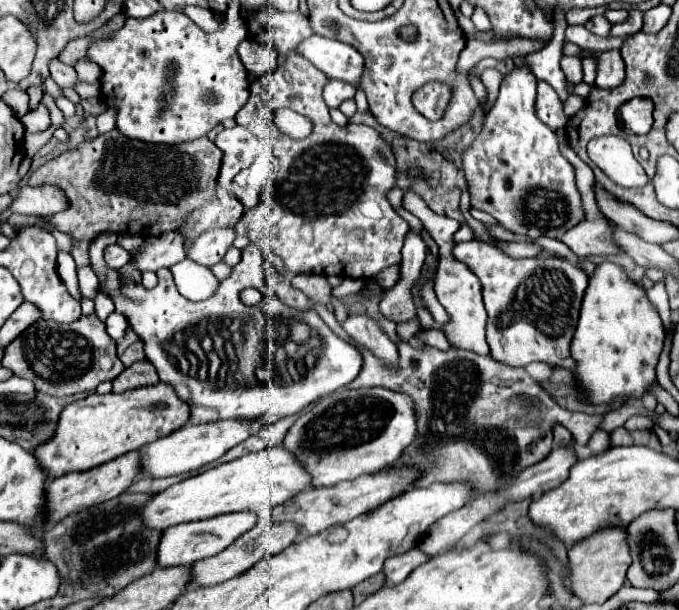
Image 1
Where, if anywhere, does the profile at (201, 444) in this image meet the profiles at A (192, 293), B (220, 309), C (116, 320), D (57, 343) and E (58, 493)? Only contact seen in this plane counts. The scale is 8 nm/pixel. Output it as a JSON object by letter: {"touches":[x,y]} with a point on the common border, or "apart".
{"A":"apart","B":{"touches":[220,419]},"C":"apart","D":"apart","E":{"touches":[140,459]}}

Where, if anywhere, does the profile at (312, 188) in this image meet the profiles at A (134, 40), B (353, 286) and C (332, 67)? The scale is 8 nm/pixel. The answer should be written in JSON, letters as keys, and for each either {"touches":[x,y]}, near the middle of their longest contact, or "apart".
{"A":{"touches":[247,98]},"B":{"touches":[356,277]},"C":{"touches":[308,59]}}

